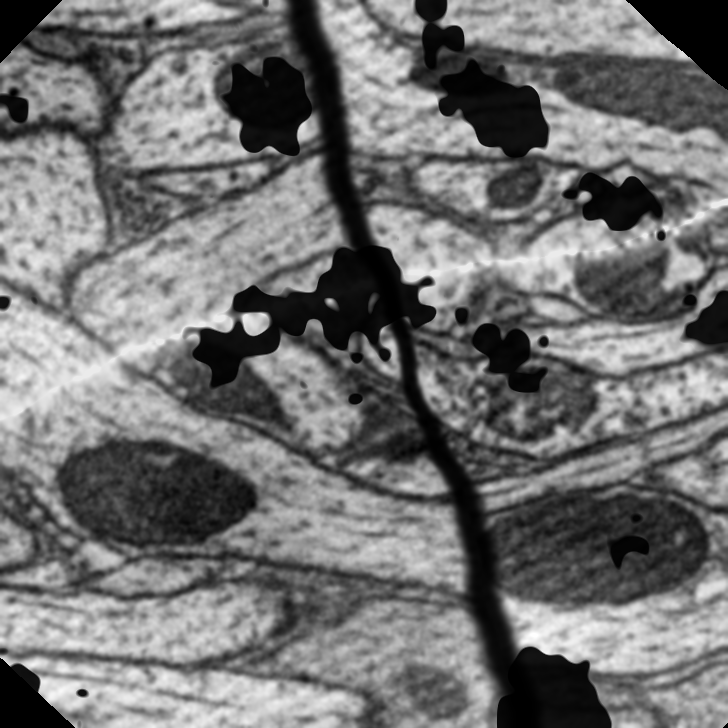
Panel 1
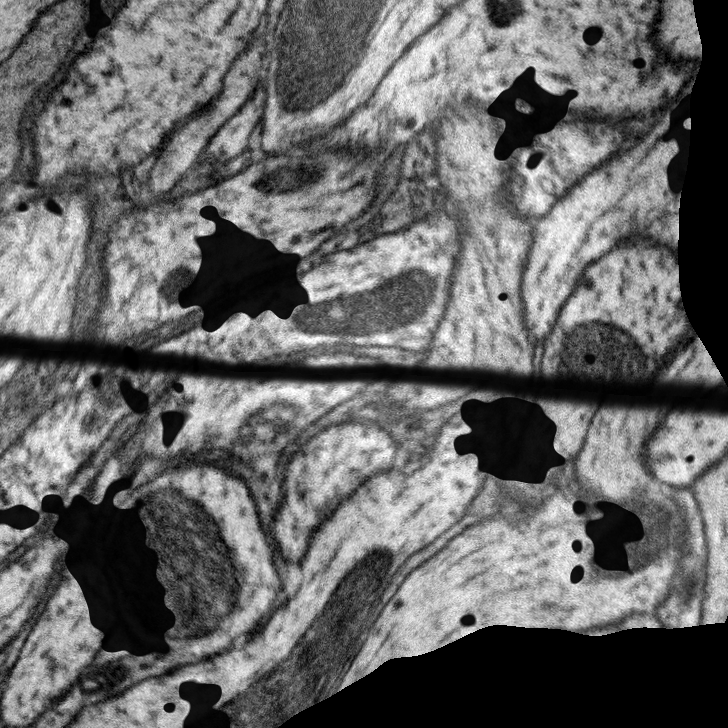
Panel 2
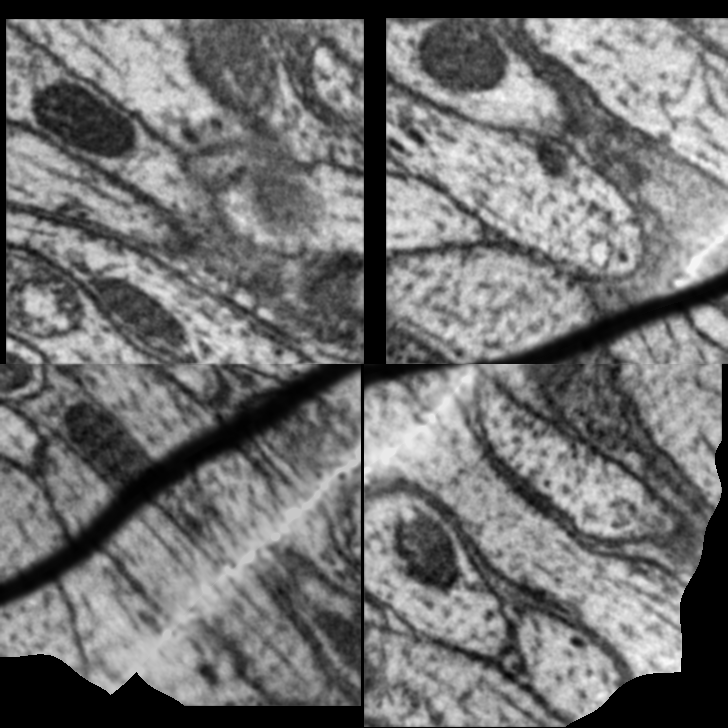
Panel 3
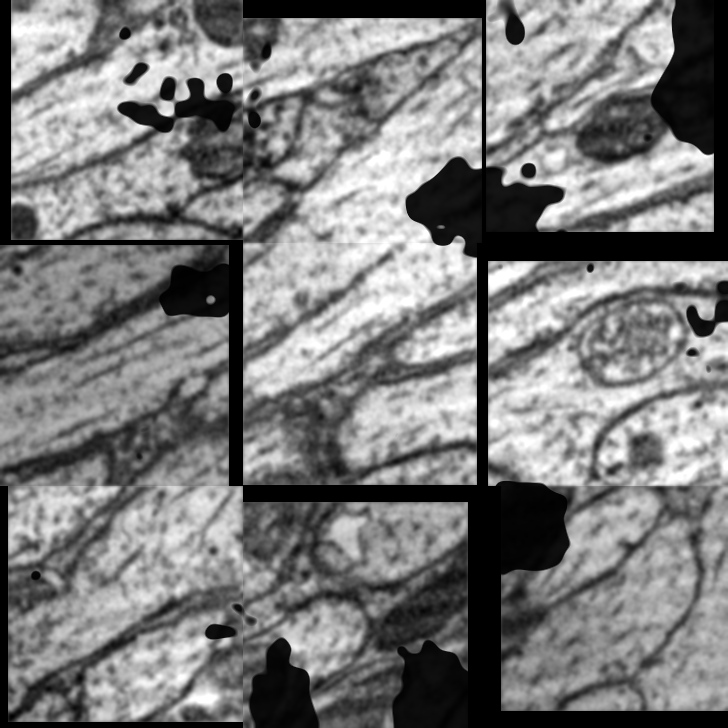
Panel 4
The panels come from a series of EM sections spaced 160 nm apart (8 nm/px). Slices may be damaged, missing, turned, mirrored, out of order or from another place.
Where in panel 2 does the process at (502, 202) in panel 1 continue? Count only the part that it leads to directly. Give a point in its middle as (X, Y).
(351, 452)

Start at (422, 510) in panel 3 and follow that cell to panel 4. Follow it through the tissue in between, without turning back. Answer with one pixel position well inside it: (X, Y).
(133, 682)

